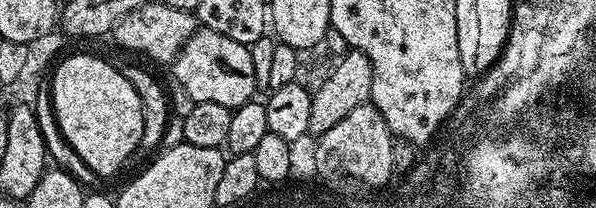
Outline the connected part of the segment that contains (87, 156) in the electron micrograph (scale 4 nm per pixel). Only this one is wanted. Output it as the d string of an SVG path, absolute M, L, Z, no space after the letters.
M72 55L69 59L61 58L55 64L54 70L51 72L52 77L52 111L56 114L56 123L60 126L60 131L64 134L66 142L72 146L72 151L93 171L96 175L116 175L124 167L124 162L131 157L132 154L137 154L140 138L142 137L142 101L138 97L138 93L134 93L134 85L130 85L130 81L126 81L123 70L118 66L115 67L112 63L107 63L104 59L99 59L96 55Z

